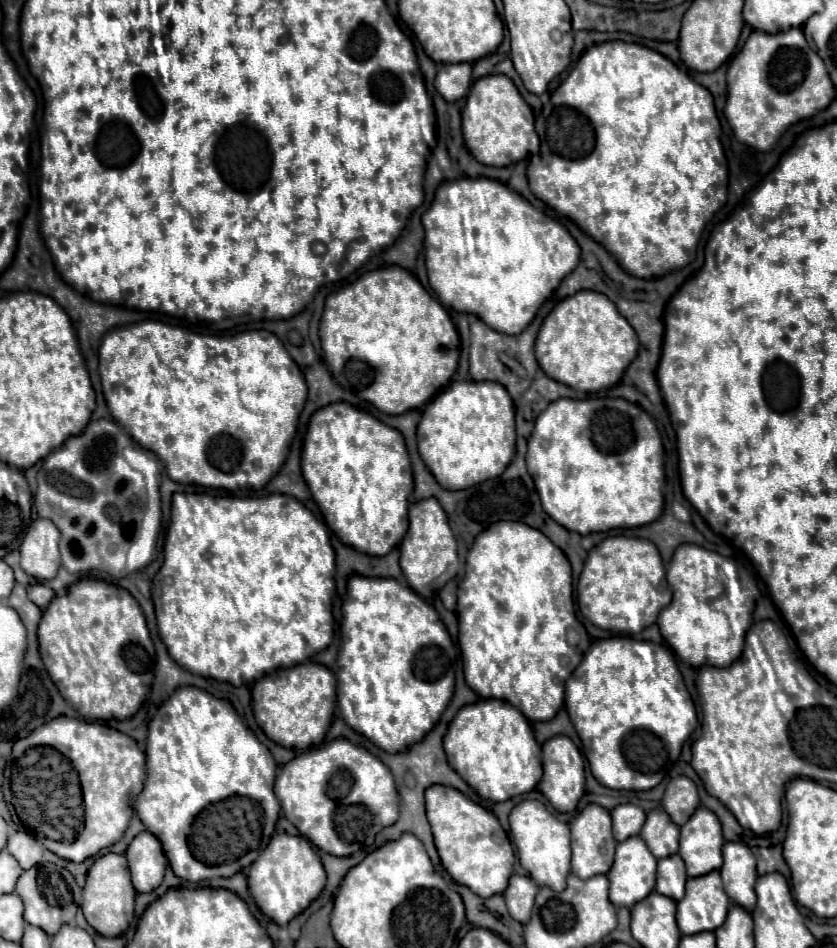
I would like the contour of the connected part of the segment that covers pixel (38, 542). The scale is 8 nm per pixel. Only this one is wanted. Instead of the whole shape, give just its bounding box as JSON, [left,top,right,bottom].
[21,518,61,580]

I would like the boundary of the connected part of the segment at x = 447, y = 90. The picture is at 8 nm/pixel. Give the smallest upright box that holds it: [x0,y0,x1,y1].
[435,64,471,102]

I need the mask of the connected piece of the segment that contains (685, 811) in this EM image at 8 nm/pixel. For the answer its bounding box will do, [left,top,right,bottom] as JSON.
[663,776,699,826]

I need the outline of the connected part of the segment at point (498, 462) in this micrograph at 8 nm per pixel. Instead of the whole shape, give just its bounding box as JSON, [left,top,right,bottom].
[417,382,515,490]

